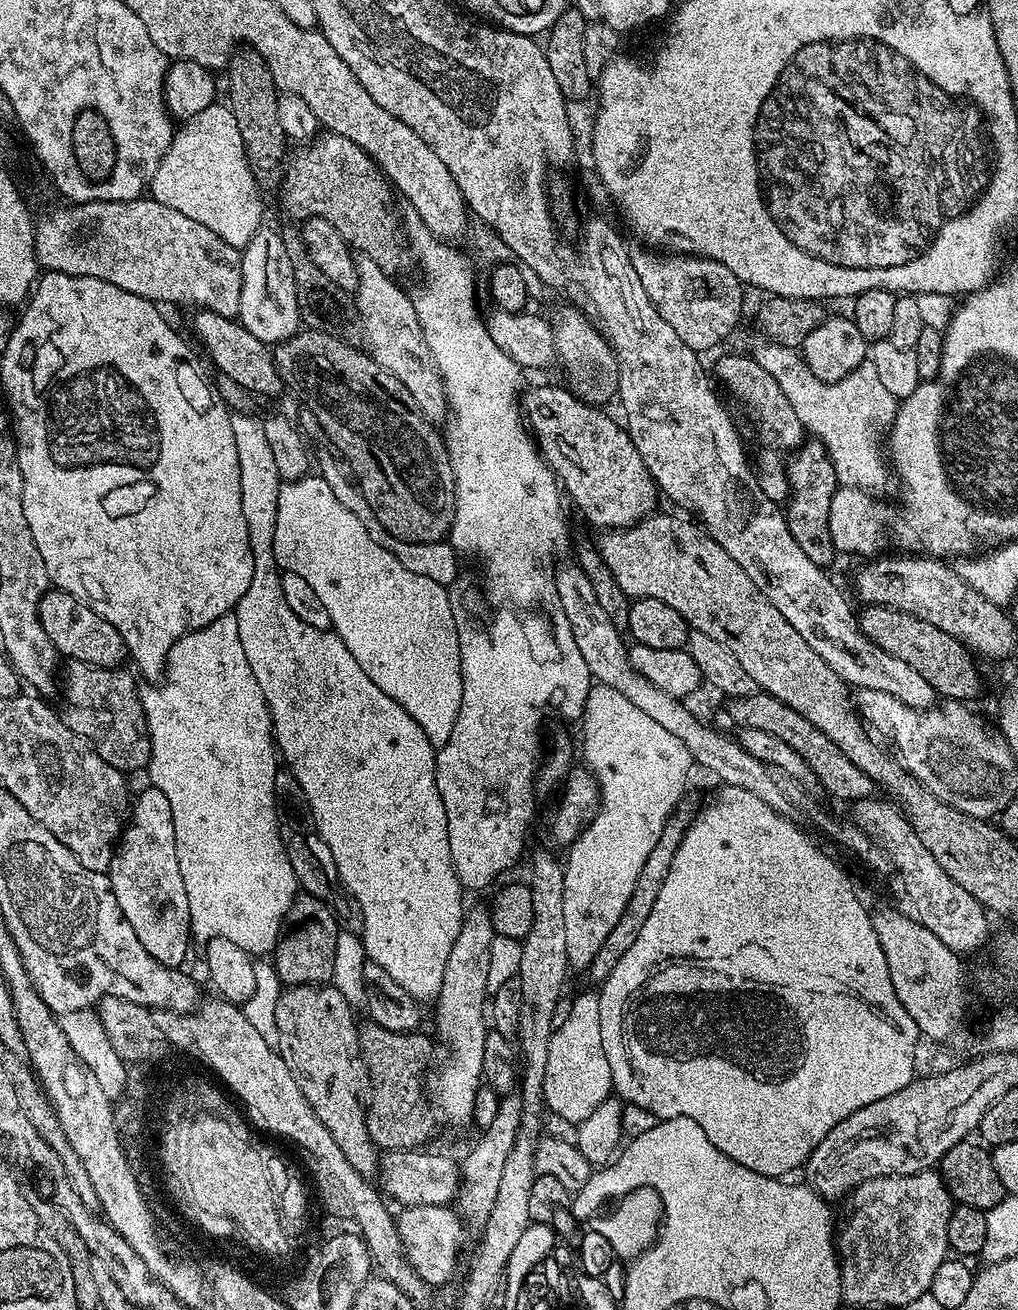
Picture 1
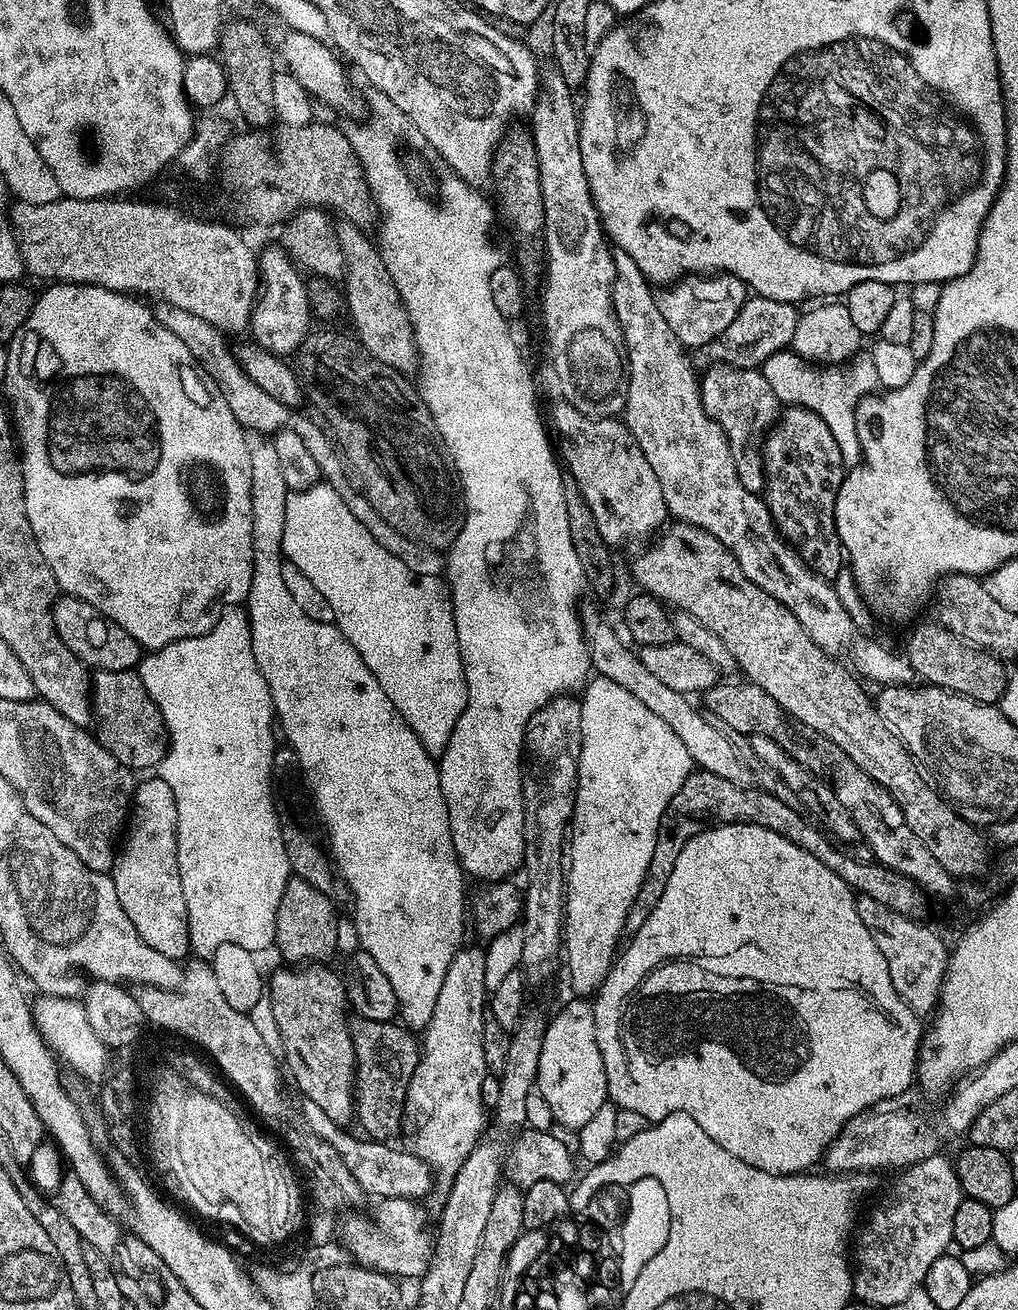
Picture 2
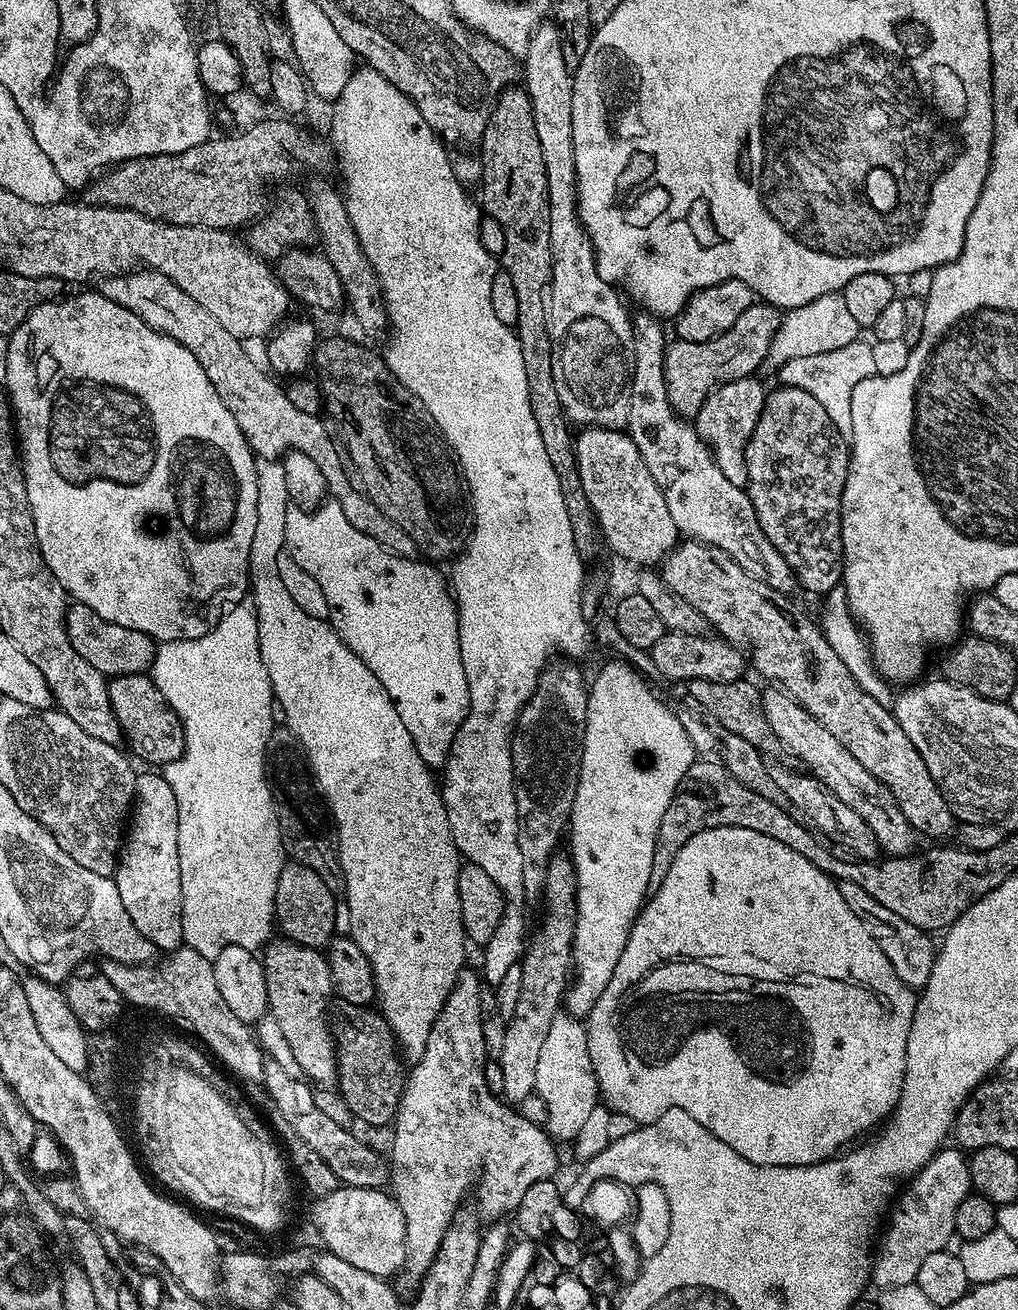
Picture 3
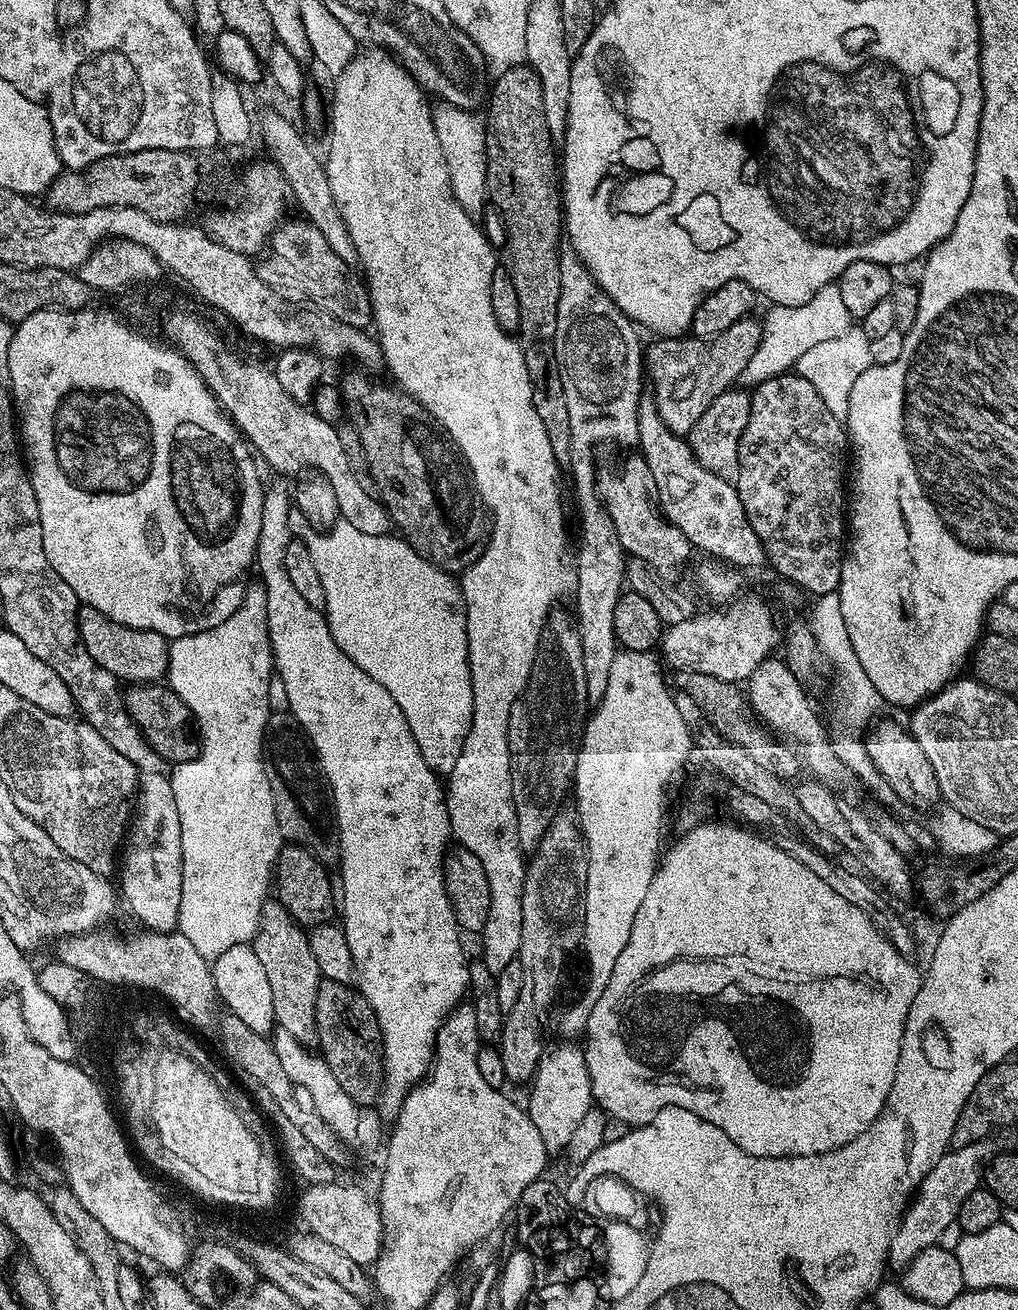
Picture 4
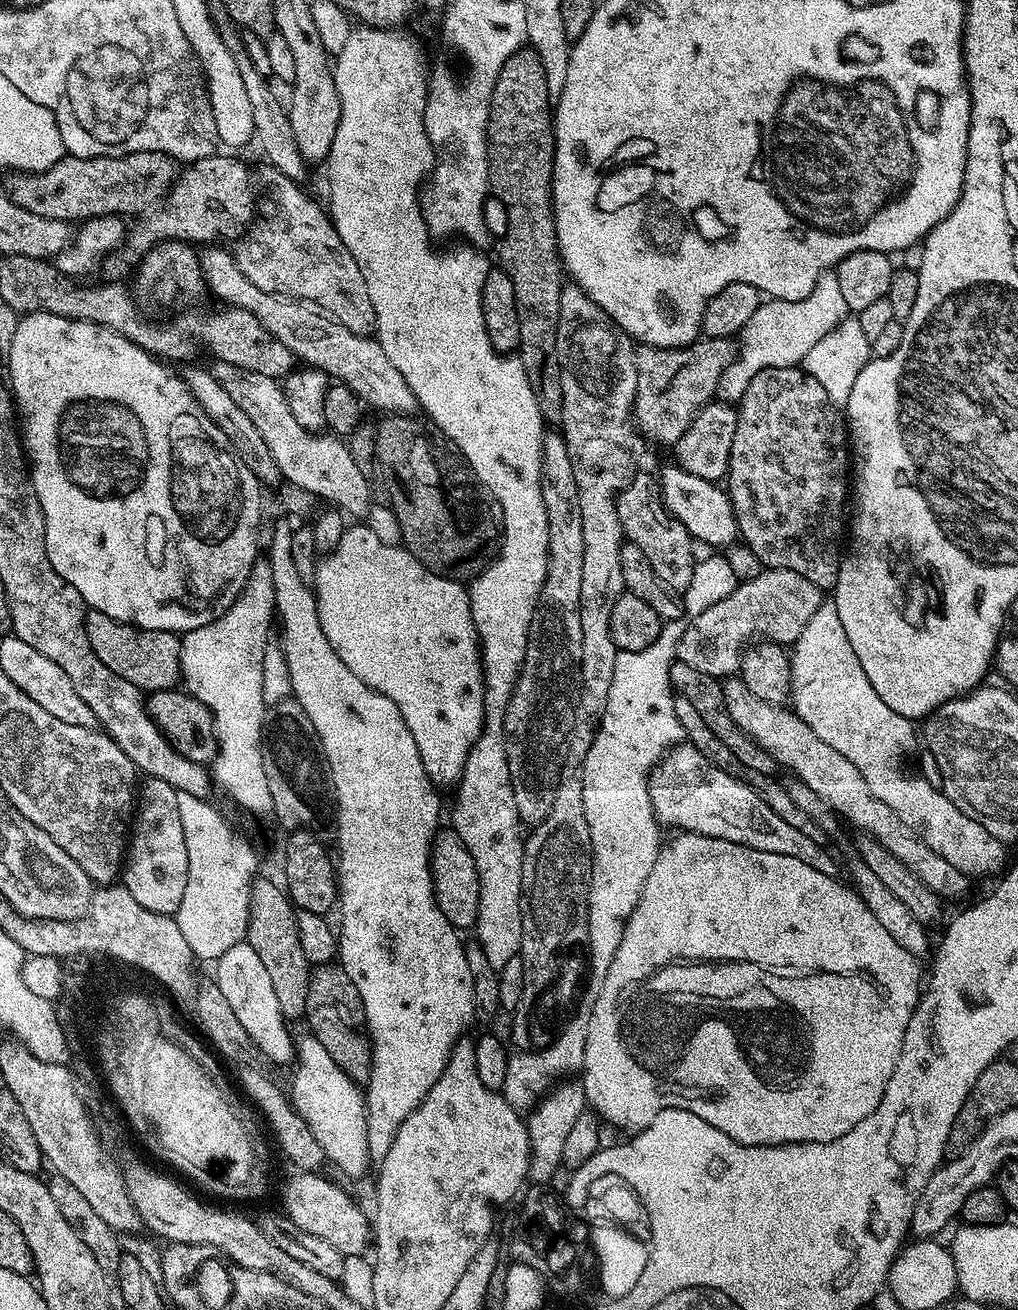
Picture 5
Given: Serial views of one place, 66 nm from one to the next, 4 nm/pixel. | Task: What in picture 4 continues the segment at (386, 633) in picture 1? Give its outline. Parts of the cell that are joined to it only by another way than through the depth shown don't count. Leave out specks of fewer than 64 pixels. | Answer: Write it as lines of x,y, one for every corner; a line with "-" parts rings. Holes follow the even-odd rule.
339,519
336,525
326,532
313,531
312,537
307,537
306,543
310,552
310,559
314,562
314,570
318,570
318,579
322,582
324,591
324,617
328,620
327,635
342,649
350,659
378,686
384,687
398,702
402,714
406,718
406,726
410,726
410,734
414,734
414,742
418,742
418,750
422,758
426,758
426,766
430,766
437,774
447,774
454,770
454,762
458,762
458,754
462,750
462,742
472,725
472,711
474,710
474,690
470,678
470,666
468,665
468,635
466,634
466,614
464,613
464,595
460,593
460,585
457,577
451,572
444,572
438,566
431,564
426,558
422,558
409,544
408,541
396,534
387,536
375,536
374,534
362,534
362,530
354,530
350,522

